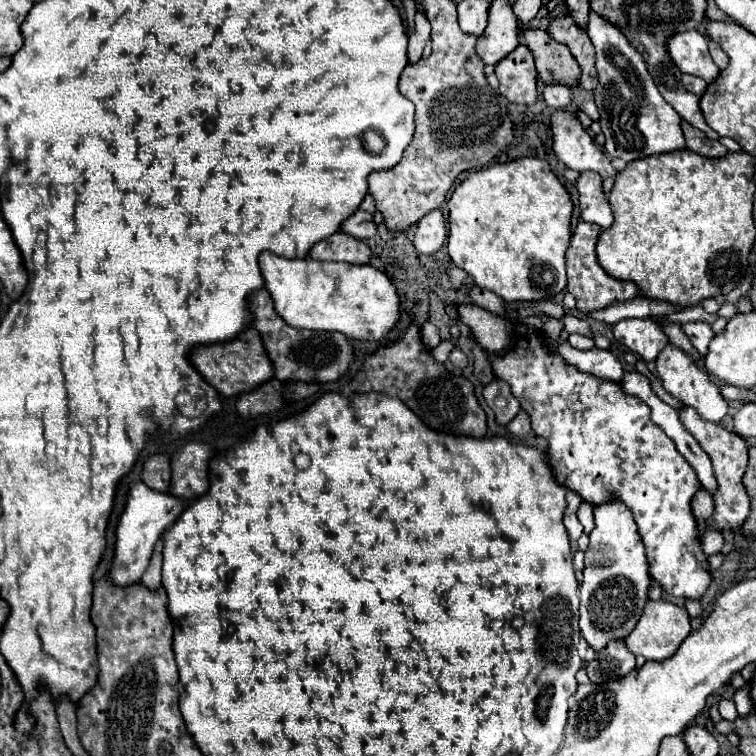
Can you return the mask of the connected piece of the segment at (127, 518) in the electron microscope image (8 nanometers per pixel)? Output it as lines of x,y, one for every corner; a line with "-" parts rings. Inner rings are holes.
143,482
131,484
129,492
127,492
125,508
123,508
117,528
115,528
115,556
113,556
107,576
111,580
115,580
115,584
121,588
139,584
143,572
149,566
155,542
179,518
181,512
183,512
183,500
171,498
169,494
163,494
163,492
155,492
155,490
147,488

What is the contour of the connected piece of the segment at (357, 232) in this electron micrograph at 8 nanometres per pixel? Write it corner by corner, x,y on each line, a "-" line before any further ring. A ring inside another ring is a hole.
357,210
353,216
349,216
343,224
341,224
341,232
357,238
357,240
367,240
371,236
377,234
377,226
373,222
373,216
369,212

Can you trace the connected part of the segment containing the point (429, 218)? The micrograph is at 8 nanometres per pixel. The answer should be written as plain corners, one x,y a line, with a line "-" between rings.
441,210
429,212
419,224
417,224
417,232
415,232
415,248
421,254
435,254
443,242
447,238
447,222

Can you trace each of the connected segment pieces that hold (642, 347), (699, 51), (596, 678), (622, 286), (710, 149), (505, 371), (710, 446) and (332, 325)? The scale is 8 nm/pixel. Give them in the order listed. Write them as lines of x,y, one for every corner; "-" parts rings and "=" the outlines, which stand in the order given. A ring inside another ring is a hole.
651,318
645,320
621,320
613,326
613,336
619,344
629,348
631,352
637,352
643,360
651,362
657,358
657,354
667,346
669,338
661,330
657,322
=
697,30
679,32
679,36
671,38
667,50
671,52
671,58
675,58
675,64
681,68
681,72
699,76
711,84
719,76
719,68
709,56
707,42
709,40
=
611,640
603,652
587,664
587,676
593,684
603,684
627,676
635,668
635,656
627,650
623,640
=
579,222
579,226
573,232
571,244
567,248
567,292
575,296
577,300
577,310
581,312
593,312
593,310
601,310
605,306
611,306
615,302
625,302
635,298
637,286
631,282
619,282
615,278
611,278
599,264
597,264
597,256
595,256
595,242
599,238
601,228
589,222
=
681,122
681,128
683,128
685,140
687,140
687,148
693,150
695,154
705,156
705,158
723,158
729,152
723,144
717,144
717,142
709,140
703,132
699,132
697,128
693,128
691,124
=
517,326
517,332
515,332
515,346
513,346
507,354
503,354
503,356
491,356
491,362
493,362
493,372
495,372
495,376
511,386
513,396
521,402
521,408
529,414
531,426
533,426
535,434
541,436
541,438
545,438
545,440
549,442
547,454
549,454
549,458
551,458
549,462
551,462
551,468
553,468
553,472
555,472
557,482
559,482
561,486
565,486
565,488
577,492
585,502
589,502
589,504
593,504
593,506
607,502
611,494
615,494
617,498
621,498
621,500
627,504
627,508
633,512
635,522
637,522
637,526
639,526
639,534
641,534
643,544
645,544
645,554
647,554
649,572
651,572
653,580
655,580
665,592
669,592
669,594
673,594
673,596
677,596
677,598
693,598
693,600
699,600
699,598
705,594
705,590
707,590
707,586
709,586
709,582
711,582
711,574
709,574
709,570
707,570
707,556
703,554
703,550
701,550
701,546
699,546
697,522
695,522
695,516
693,516
693,512
691,512
691,500
693,500
693,496
695,496
695,492
699,490
701,484
699,484
695,472
689,468
689,464
687,464
687,462
683,460
683,456
677,452
673,440
671,440
667,434
663,434
663,430
655,428
655,424
651,424
651,418
649,418
649,412
651,412
651,410
647,408
647,404
643,404
641,400
635,400
635,396
623,394
623,392
621,392
621,386
619,386
617,382
601,380
601,378
595,378
595,376
591,376
591,374
579,372
577,368
569,368
567,364
563,364
561,358
557,358
555,354
551,354
551,352
545,348
543,336
541,336
539,332
535,332
535,330
531,330
531,328
525,328
525,326
=
685,406
679,412
679,420
693,434
693,438
707,452
707,456
711,458
713,472
715,472
715,478
717,478
717,490
715,490
715,496
713,496
715,512
713,512
711,518
707,518
705,524
707,524
709,530
717,530
717,532
731,530
731,532
735,532
749,518
749,500
747,500
747,492
743,490
743,482
741,482
743,472
747,468
747,444
741,436
737,436
735,432
729,432
721,424
707,422
707,420
699,418
695,408
=
263,252
259,256
259,268
265,280
265,288
273,298
275,312
293,328
307,330
327,330
341,332
355,340
381,340
399,320
399,296
391,280
377,268
369,264
343,264
343,262
319,262
307,258
281,258
273,252

